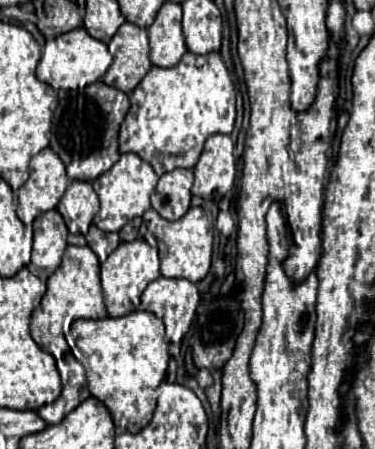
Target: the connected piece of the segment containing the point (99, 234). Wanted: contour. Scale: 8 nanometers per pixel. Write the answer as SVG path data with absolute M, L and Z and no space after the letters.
M96 226L90 228L90 232L86 234L86 240L88 240L88 246L96 252L96 256L100 258L100 262L104 262L108 258L110 252L114 252L120 244L119 234L116 232L104 232L104 230L98 230Z

